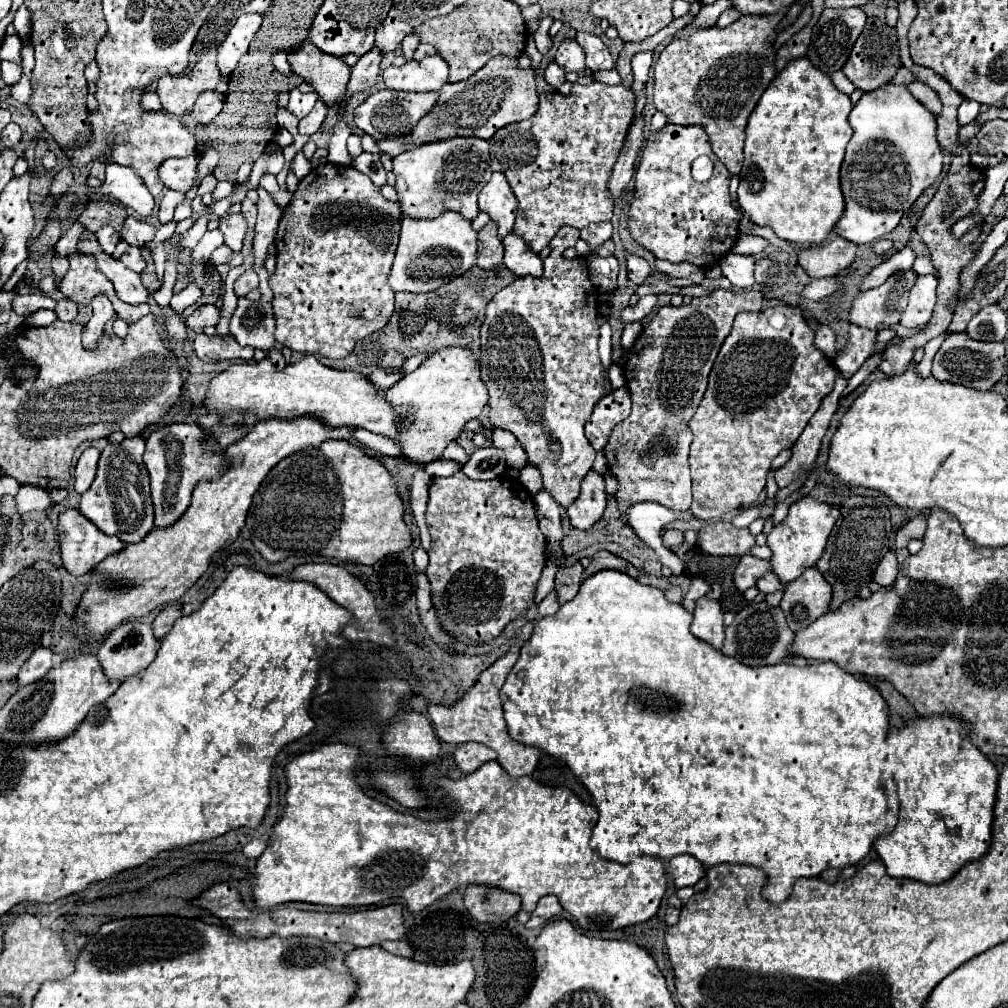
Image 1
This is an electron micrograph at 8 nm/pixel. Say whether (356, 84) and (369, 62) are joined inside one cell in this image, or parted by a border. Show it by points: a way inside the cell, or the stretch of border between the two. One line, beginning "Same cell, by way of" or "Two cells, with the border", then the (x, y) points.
Same cell, by way of (360, 71)

